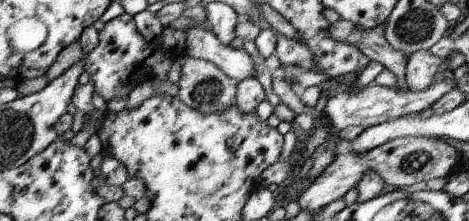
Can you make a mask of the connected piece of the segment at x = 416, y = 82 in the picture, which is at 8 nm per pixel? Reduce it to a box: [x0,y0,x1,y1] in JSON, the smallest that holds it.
[406,49,442,91]

